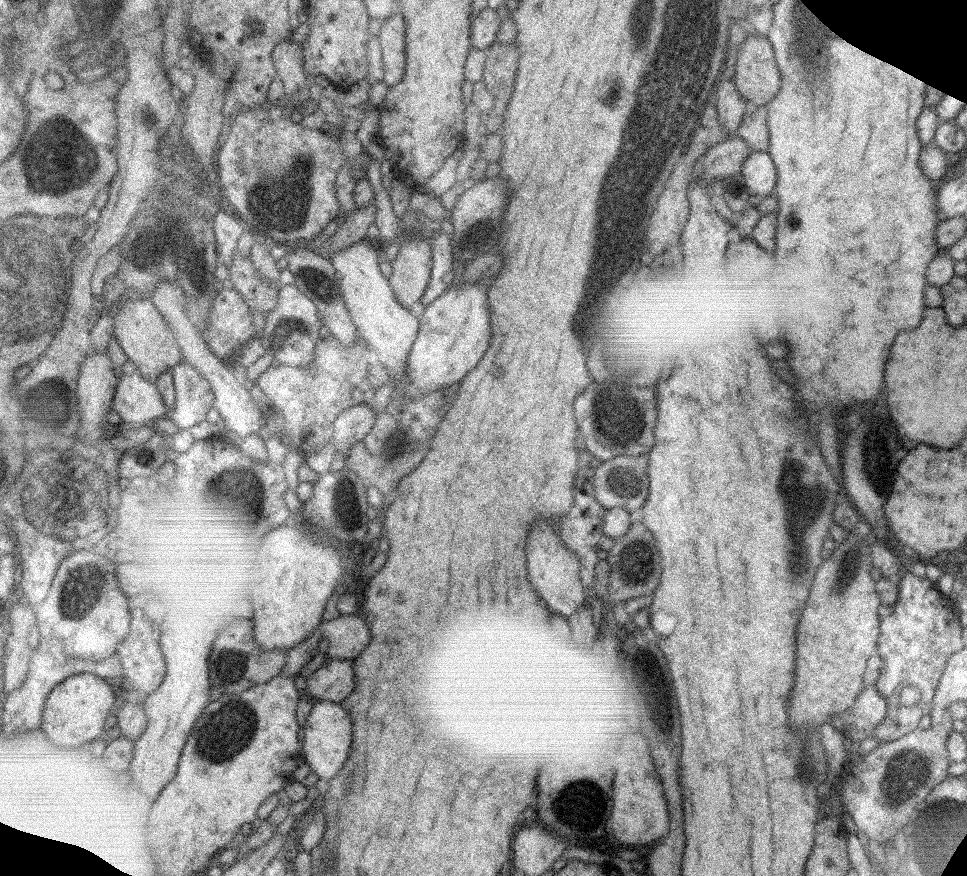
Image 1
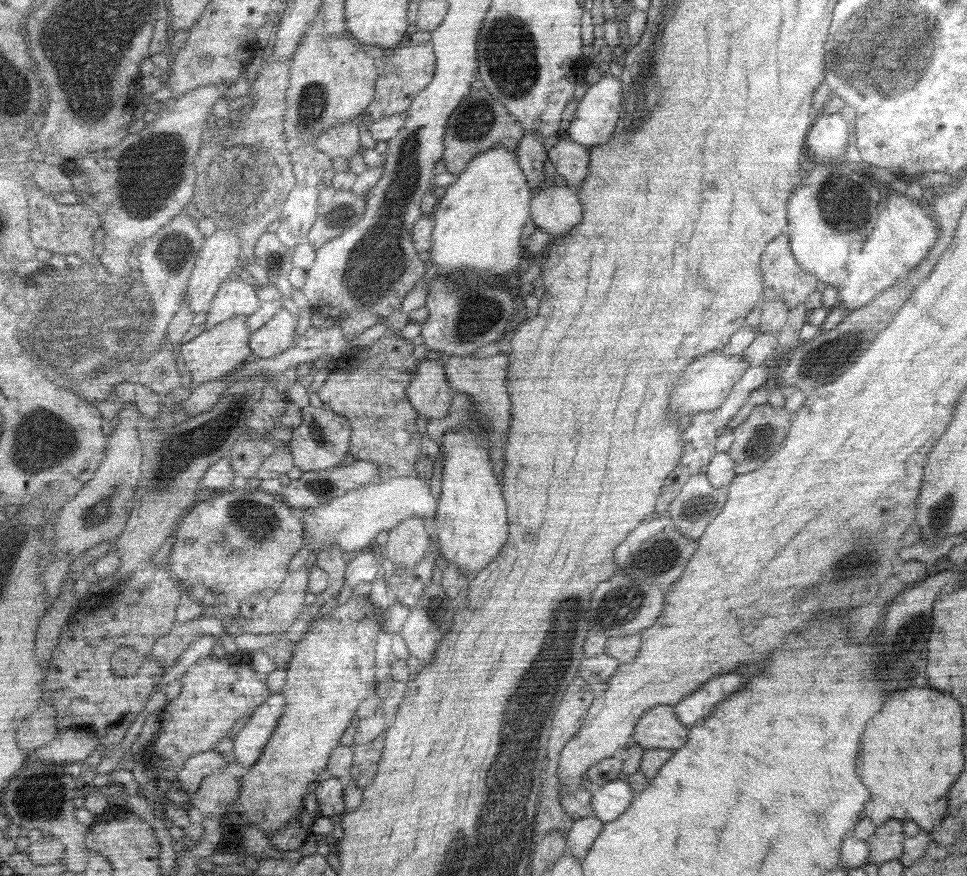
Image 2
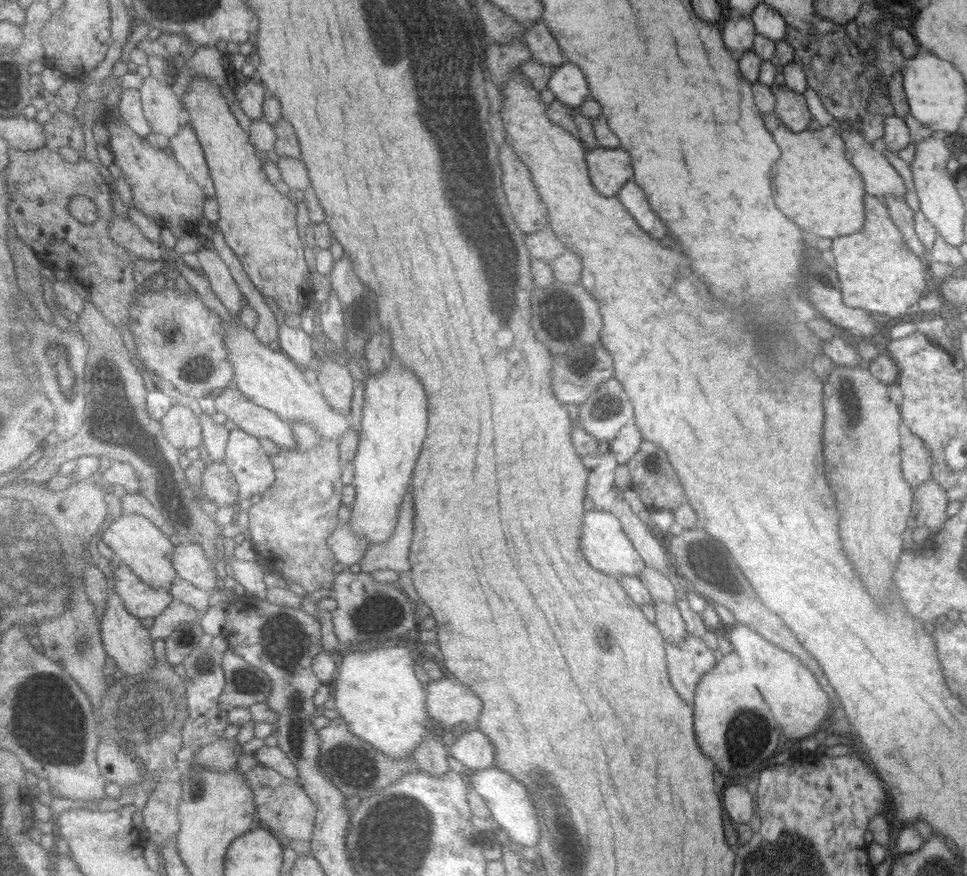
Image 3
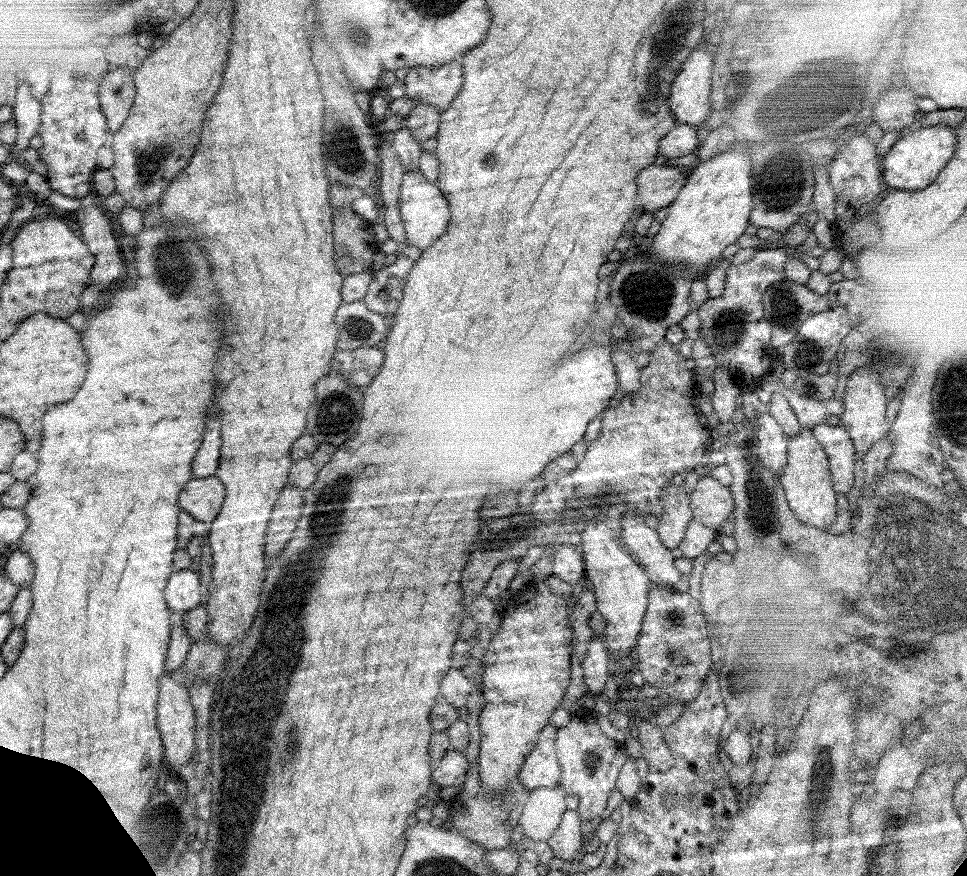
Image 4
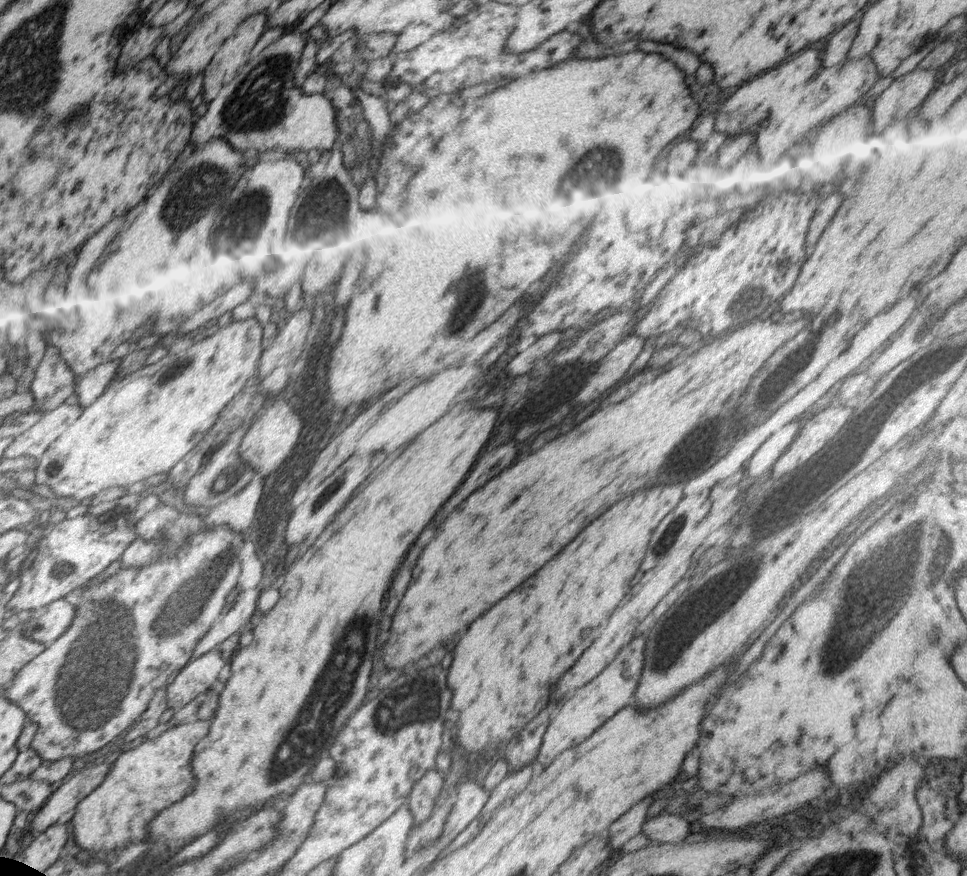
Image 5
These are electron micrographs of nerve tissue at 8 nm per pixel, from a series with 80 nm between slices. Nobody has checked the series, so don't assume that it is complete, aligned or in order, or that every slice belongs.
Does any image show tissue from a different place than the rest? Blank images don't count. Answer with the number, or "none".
5

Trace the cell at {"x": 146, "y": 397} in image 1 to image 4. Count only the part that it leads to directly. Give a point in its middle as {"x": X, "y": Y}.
{"x": 835, "y": 441}

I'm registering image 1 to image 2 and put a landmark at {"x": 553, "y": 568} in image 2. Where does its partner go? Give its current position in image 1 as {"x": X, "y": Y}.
{"x": 541, "y": 356}

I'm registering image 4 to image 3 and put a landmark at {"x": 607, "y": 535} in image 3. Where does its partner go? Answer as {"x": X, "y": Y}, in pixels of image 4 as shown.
{"x": 420, "y": 226}

